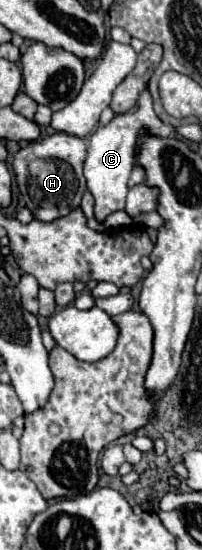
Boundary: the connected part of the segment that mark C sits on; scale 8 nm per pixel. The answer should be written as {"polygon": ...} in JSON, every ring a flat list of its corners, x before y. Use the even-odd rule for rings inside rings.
{"polygon":[[148,89,140,95,138,109,116,115,108,125,98,125,98,129,88,139,88,157,84,163,84,177,88,181,90,193,96,199,94,211,96,211,98,221,102,221,106,215,110,215,118,209,124,209,124,201,126,201,126,193,128,193,128,179,136,165,136,139,138,139,140,131,146,131,148,135,154,135,154,137,170,137,174,133,172,125,164,125,156,117]]}

